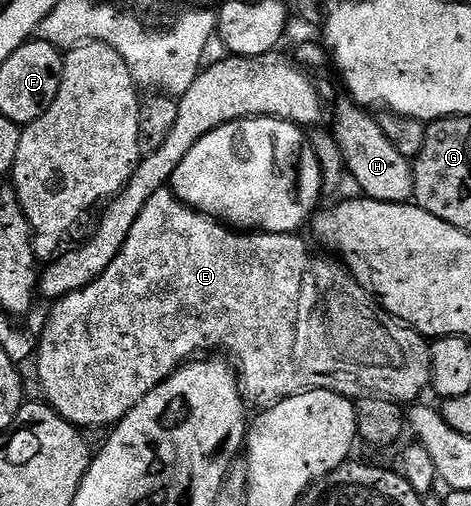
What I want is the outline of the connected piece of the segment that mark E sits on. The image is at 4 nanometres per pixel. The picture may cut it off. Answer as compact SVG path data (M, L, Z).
M164 188L156 192L149 204L141 208L141 216L137 216L137 224L133 224L133 232L129 236L117 260L97 276L97 280L90 282L72 294L66 294L54 303L51 315L47 318L47 326L42 327L41 337L37 347L37 363L39 362L39 382L43 385L42 397L48 406L74 426L114 427L115 423L125 417L131 409L153 388L157 388L174 370L179 369L184 362L202 355L204 352L223 352L228 350L230 357L237 363L237 377L241 393L248 403L255 408L274 406L283 398L294 394L301 394L305 390L332 390L335 394L345 394L352 400L362 399L364 396L378 396L400 404L411 404L423 389L431 386L431 359L433 350L429 347L428 339L412 330L410 326L392 318L378 301L356 279L342 261L334 262L323 254L311 250L305 239L294 234L264 234L262 232L236 232L222 222L208 218L206 214L186 206L181 199L176 198L170 189Z

